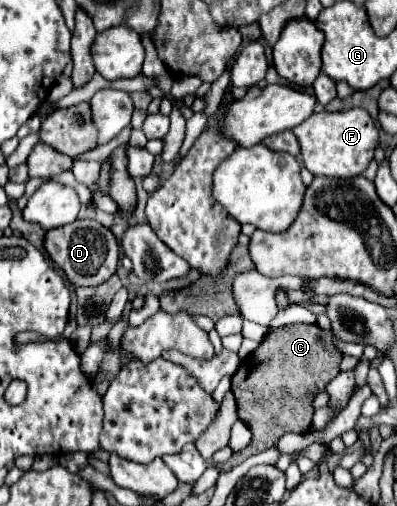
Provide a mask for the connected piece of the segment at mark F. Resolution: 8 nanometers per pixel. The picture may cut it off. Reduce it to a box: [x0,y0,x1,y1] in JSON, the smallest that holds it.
[293,108,379,178]

